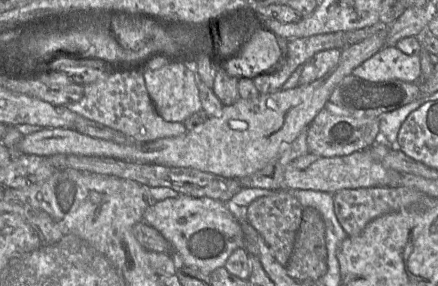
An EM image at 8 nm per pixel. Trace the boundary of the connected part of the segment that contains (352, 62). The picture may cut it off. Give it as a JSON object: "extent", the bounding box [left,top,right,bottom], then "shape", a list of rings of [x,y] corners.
{"extent":[18,28,387,179],"shape":[[[387,28],[373,34],[365,40],[346,46],[342,49],[341,58],[337,66],[324,77],[298,87],[279,90],[269,94],[260,94],[255,100],[240,98],[234,104],[224,106],[220,116],[211,116],[203,124],[192,131],[178,137],[161,138],[147,143],[121,145],[111,141],[96,139],[82,134],[75,129],[42,128],[39,131],[23,136],[18,143],[18,151],[25,155],[49,157],[55,154],[76,154],[82,156],[96,156],[119,159],[144,164],[161,164],[172,167],[191,167],[204,172],[224,177],[239,179],[251,175],[272,161],[280,151],[292,143],[303,129],[306,129],[317,114],[325,108],[334,88],[353,70],[384,47]]]}

